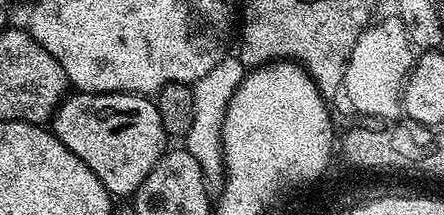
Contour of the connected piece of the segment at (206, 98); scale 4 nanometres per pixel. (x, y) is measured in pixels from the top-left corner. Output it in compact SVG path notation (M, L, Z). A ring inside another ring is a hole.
M228 55L218 63L213 69L201 77L193 85L193 127L185 137L185 149L189 151L197 163L201 165L202 173L206 178L208 188L212 192L220 192L223 187L223 176L226 175L223 159L223 127L225 113L227 112L229 101L233 93L243 80L239 69L244 63L235 55Z

